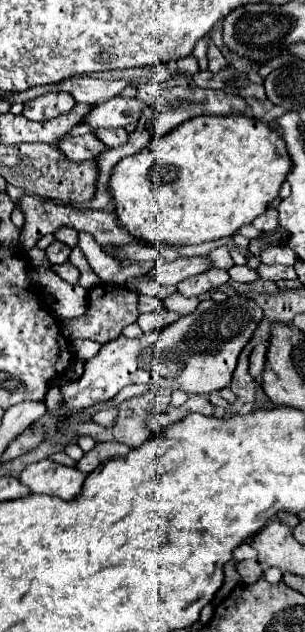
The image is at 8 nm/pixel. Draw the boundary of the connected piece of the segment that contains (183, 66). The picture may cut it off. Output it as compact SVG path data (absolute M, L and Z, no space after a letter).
M188 55L180 61L176 61L176 69L188 77L192 77L196 71L198 71L198 59L194 55Z

